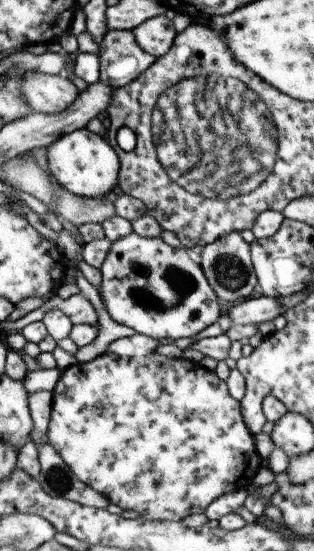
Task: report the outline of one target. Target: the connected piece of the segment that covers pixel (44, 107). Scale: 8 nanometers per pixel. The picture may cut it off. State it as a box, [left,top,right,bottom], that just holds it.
[20,71,81,113]

